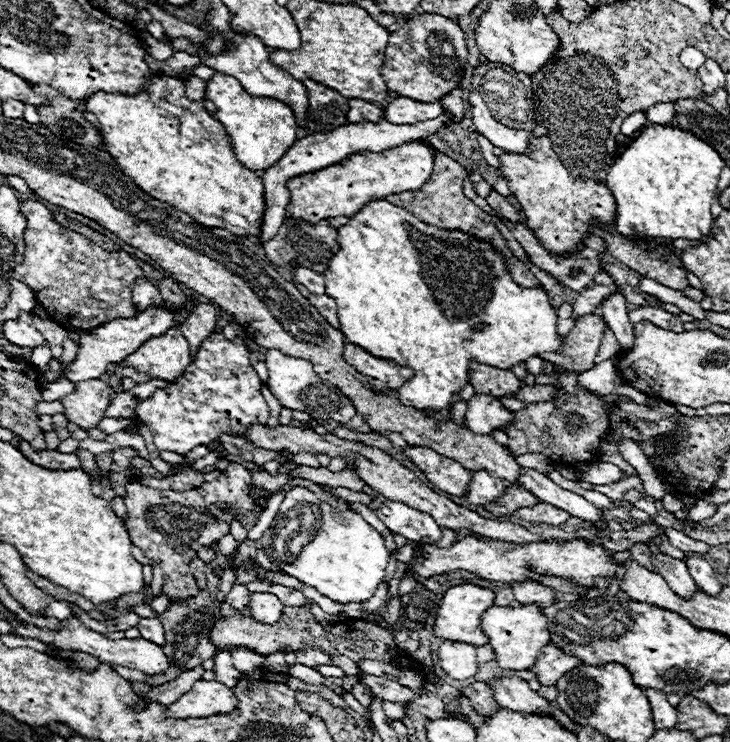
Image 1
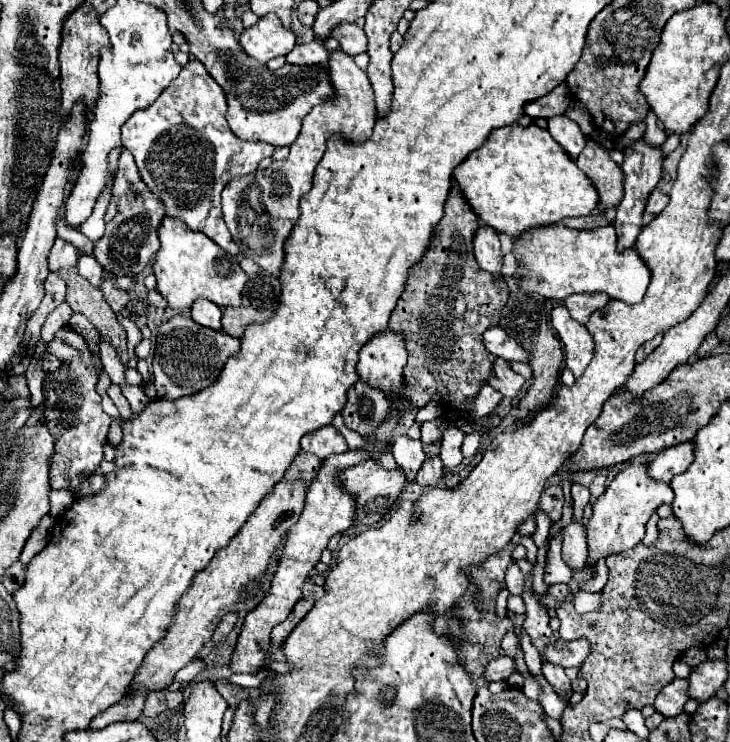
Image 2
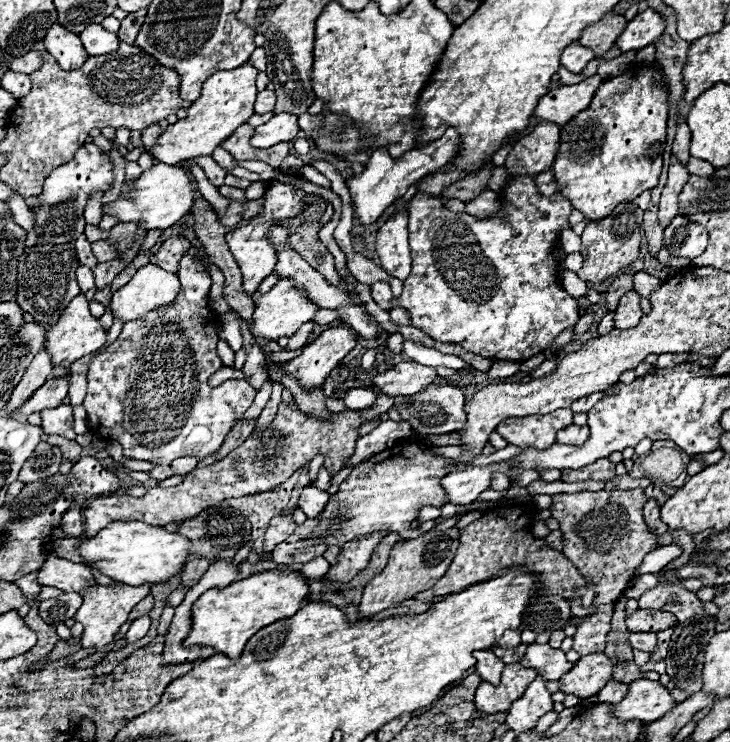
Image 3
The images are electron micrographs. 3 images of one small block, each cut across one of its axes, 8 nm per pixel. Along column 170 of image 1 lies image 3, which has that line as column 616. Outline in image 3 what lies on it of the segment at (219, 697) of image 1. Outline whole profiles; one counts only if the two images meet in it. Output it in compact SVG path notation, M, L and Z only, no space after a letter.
M636 680L628 684L628 694L624 700L612 706L612 714L624 720L654 722L672 710L672 706L676 706L676 702L660 682Z

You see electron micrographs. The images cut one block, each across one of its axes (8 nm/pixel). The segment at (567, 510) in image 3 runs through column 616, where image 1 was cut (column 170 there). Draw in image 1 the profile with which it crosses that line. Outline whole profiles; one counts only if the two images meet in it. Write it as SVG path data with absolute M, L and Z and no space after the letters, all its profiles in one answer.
M230 462L216 480L204 482L200 488L186 492L162 492L140 482L126 484L124 504L128 510L128 534L132 542L144 552L144 556L162 568L162 590L170 600L188 600L190 596L200 592L198 582L190 574L190 558L194 558L200 546L218 542L224 534L230 532L230 524L238 520L238 516L240 524L248 530L256 526L264 508L258 504L252 492L270 494L268 490L254 486L252 472L236 462Z

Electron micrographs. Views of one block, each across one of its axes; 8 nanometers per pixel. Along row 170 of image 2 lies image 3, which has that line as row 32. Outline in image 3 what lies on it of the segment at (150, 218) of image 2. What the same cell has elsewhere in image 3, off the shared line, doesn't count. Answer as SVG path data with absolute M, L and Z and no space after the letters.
M138 10L138 12L128 14L122 20L120 30L118 30L120 42L126 42L126 44L134 44L136 42L136 34L140 32L140 26L144 24L144 16L146 16L146 10Z

